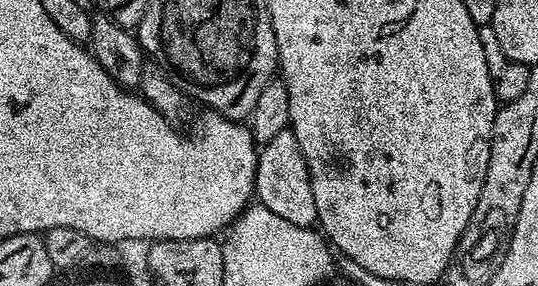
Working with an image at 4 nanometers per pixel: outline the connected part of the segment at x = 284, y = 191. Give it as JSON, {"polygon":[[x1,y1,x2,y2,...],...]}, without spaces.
{"polygon":[[287,130,276,134,272,142,258,148,258,165,254,175,254,196,257,203,268,206,272,214,292,222,292,226,313,227,317,223,316,202,312,195,310,171,296,142,294,133]]}

